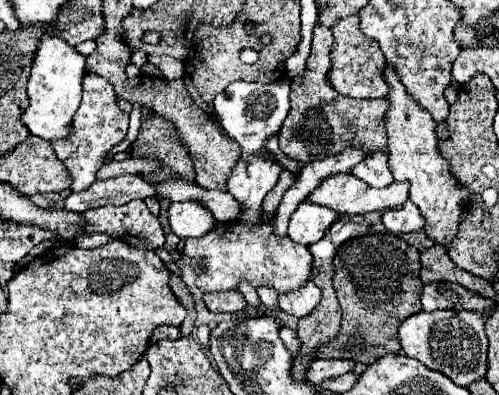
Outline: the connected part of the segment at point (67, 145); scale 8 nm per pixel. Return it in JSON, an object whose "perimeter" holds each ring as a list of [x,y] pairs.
{"perimeter":[[[88,73],[86,79],[82,79],[82,103],[74,115],[72,121],[72,131],[68,137],[64,139],[52,139],[50,145],[56,153],[56,157],[68,167],[70,175],[72,175],[72,191],[82,191],[88,189],[94,179],[96,179],[96,171],[104,165],[106,155],[124,141],[126,131],[128,131],[128,113],[122,113],[116,105],[116,93],[114,87],[108,79],[100,77],[98,73]]]}

